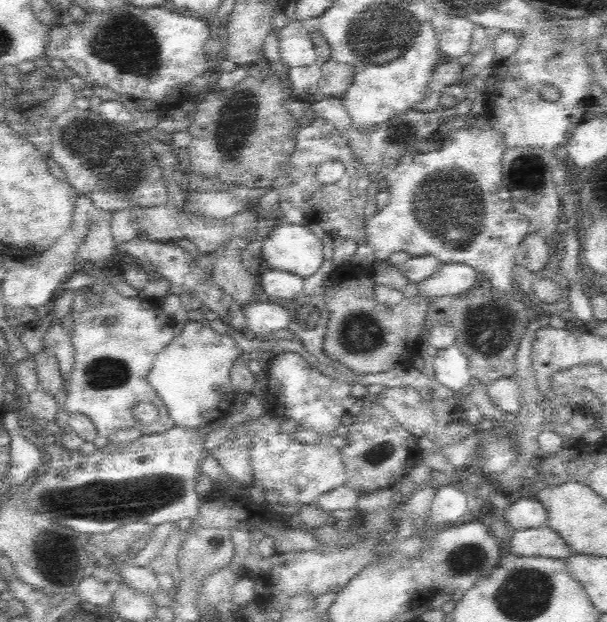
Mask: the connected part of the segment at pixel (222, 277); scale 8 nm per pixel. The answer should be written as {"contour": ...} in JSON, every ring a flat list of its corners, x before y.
{"contour":[[228,245,218,247,212,253,212,279,226,295,230,295,242,309,254,303,254,273,248,273,246,261,240,257,242,249,228,249]]}

